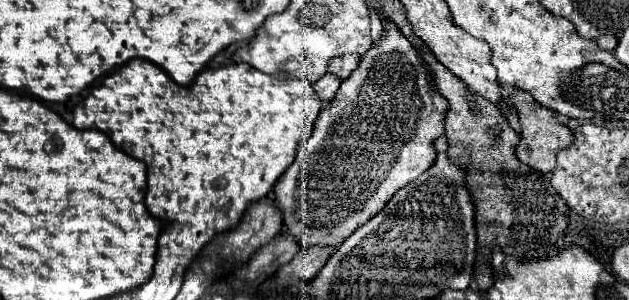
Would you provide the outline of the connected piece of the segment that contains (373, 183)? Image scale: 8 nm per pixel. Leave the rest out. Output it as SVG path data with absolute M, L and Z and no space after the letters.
M385 20L379 44L369 48L365 56L359 58L355 72L341 82L335 98L319 112L313 134L299 146L295 162L273 188L273 200L283 216L281 232L293 234L301 248L339 248L349 234L385 208L389 196L429 170L437 158L433 142L445 134L443 118L449 108L449 102L441 94L435 94L435 86L431 82L431 70L423 68L423 60L420 60L417 50L395 24Z

